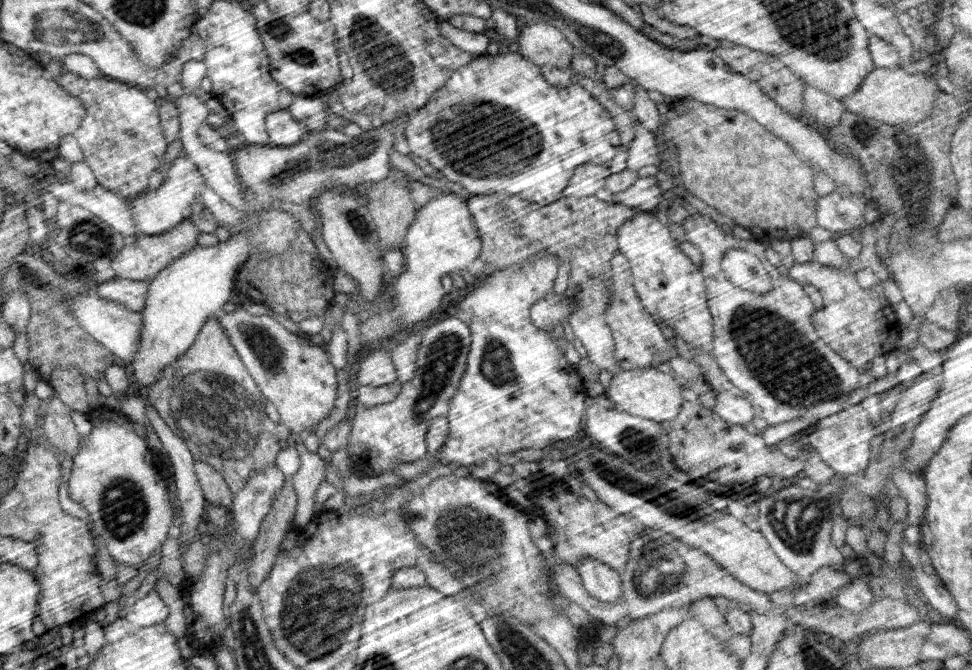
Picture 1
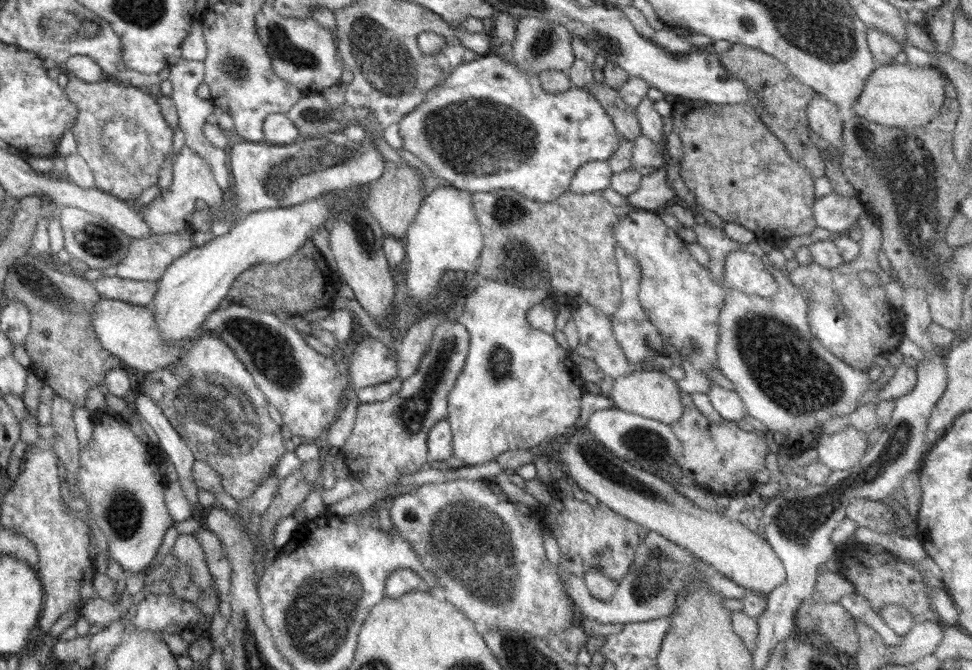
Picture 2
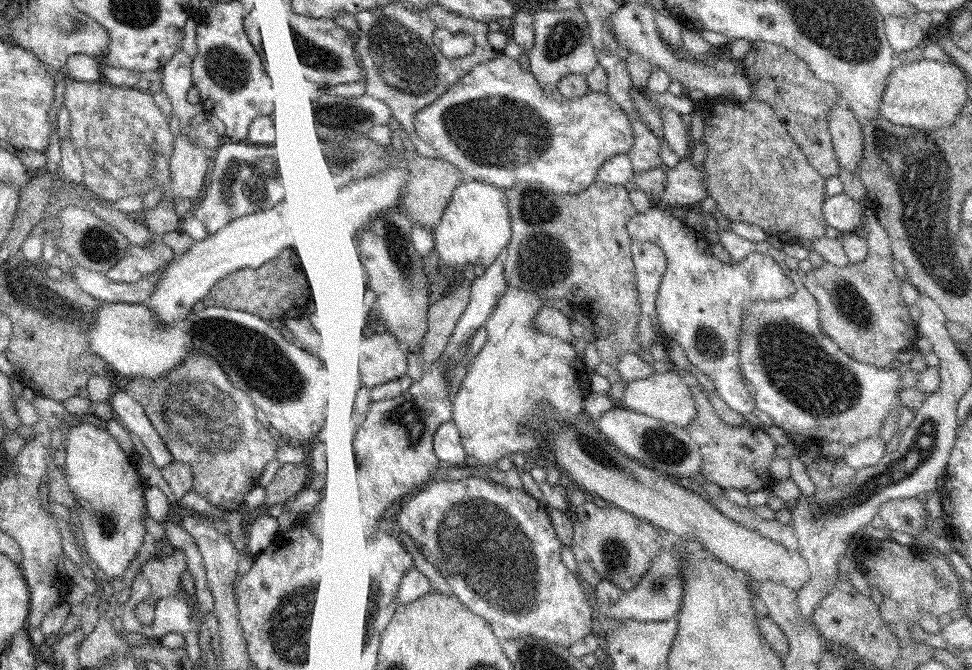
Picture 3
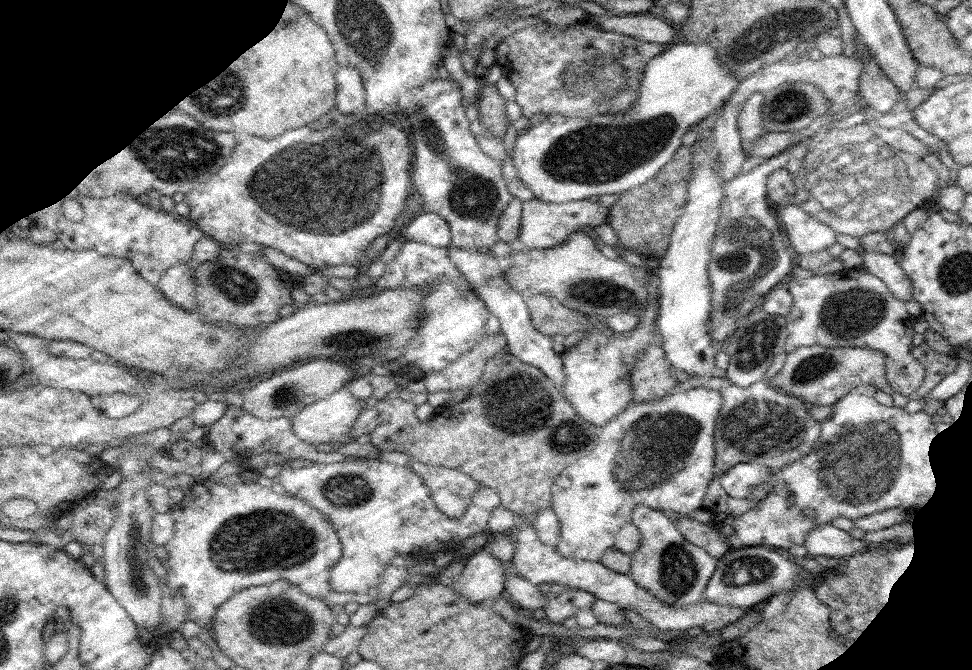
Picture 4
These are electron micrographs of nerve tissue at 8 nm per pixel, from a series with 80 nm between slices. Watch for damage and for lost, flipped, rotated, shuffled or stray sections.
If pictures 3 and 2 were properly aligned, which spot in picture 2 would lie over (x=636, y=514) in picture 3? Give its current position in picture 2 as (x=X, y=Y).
(x=627, y=515)

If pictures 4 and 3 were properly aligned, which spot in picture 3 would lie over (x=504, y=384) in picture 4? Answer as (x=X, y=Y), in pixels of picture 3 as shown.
(x=534, y=288)

